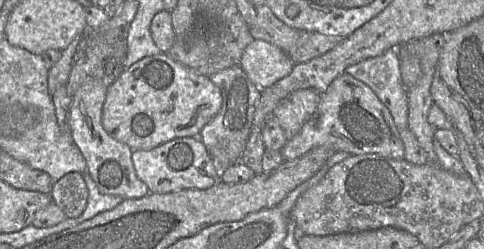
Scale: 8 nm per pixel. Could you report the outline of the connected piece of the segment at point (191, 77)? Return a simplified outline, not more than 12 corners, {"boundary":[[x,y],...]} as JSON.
{"boundary":[[161,52],[109,86],[102,125],[132,150],[199,137],[209,77]]}

